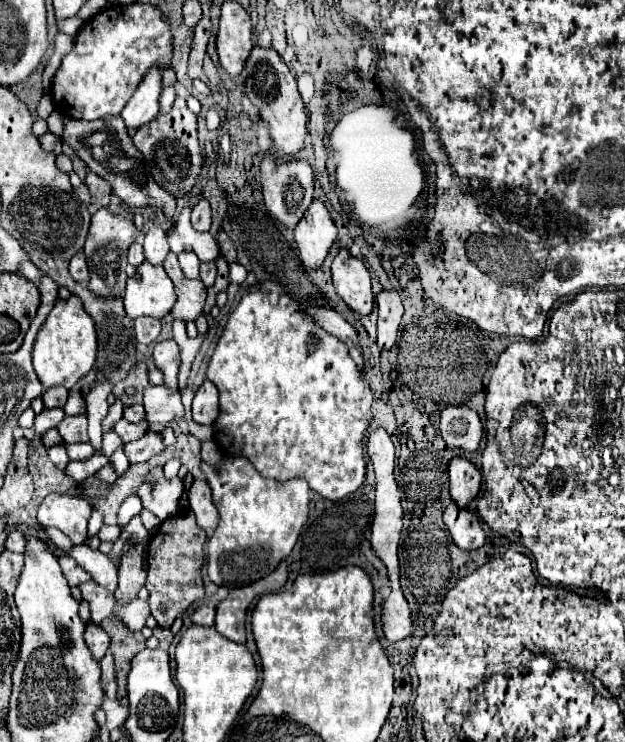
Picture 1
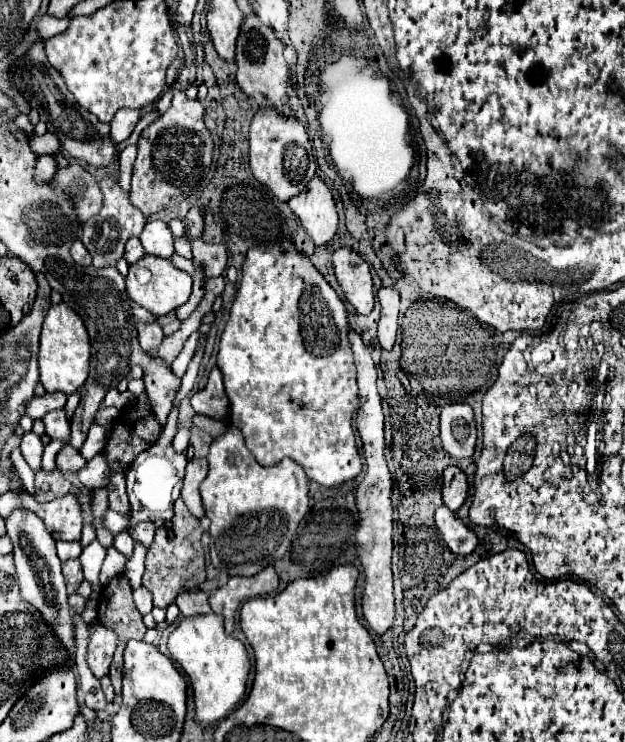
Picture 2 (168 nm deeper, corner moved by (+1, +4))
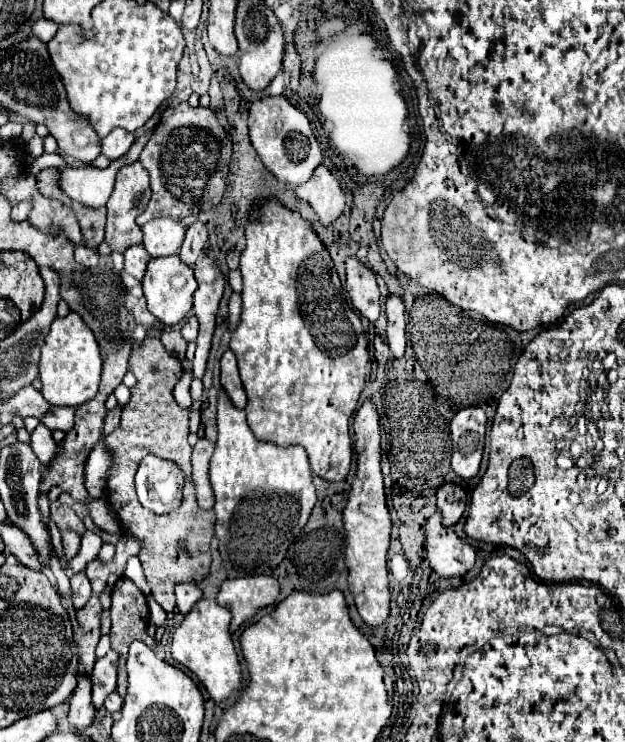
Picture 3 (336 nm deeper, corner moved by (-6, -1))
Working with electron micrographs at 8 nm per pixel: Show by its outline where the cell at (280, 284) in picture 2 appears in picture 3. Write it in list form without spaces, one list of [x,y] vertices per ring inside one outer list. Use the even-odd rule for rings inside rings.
[[[269,198],[263,202],[255,202],[253,204],[259,212],[259,216],[249,214],[249,224],[245,228],[245,238],[247,238],[247,246],[241,252],[241,274],[243,274],[243,314],[241,314],[241,322],[237,326],[237,332],[233,332],[231,336],[231,350],[237,356],[239,362],[239,374],[247,392],[247,422],[253,430],[255,436],[259,436],[259,440],[271,440],[277,446],[289,446],[289,444],[301,444],[307,450],[309,456],[309,464],[311,470],[325,478],[325,480],[343,480],[351,468],[351,438],[349,438],[349,420],[357,410],[357,402],[365,384],[365,376],[367,376],[367,364],[369,364],[369,342],[365,336],[365,330],[361,326],[359,316],[351,310],[351,306],[345,300],[337,270],[333,266],[333,260],[325,248],[325,244],[321,242],[321,238],[317,236],[317,232],[313,230],[311,222],[307,222],[299,212],[285,208],[281,202],[277,202],[277,198]]]

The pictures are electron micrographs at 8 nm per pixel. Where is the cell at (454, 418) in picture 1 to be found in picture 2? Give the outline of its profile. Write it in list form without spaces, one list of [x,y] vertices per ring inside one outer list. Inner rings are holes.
[[[452,403],[442,409],[440,439],[444,449],[456,459],[470,459],[474,455],[476,425],[468,403]]]

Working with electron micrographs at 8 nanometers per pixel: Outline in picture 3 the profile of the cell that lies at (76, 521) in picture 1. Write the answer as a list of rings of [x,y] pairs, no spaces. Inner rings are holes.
[[[67,530],[67,532],[63,532],[61,540],[63,540],[63,552],[65,552],[65,558],[71,560],[71,558],[79,552],[81,538],[79,538],[75,532],[69,532],[69,530]]]

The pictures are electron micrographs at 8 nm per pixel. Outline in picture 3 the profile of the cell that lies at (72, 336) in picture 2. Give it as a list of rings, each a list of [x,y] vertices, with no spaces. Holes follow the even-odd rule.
[[[71,312],[65,318],[51,322],[49,334],[43,340],[39,356],[39,378],[43,382],[43,396],[51,406],[79,406],[97,394],[101,376],[101,356],[91,328]]]

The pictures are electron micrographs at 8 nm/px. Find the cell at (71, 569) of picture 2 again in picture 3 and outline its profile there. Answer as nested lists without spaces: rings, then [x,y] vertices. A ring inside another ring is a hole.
[[[79,572],[75,576],[71,576],[71,600],[73,600],[73,608],[79,610],[87,604],[91,596],[91,584],[89,578],[85,576],[85,572]]]

